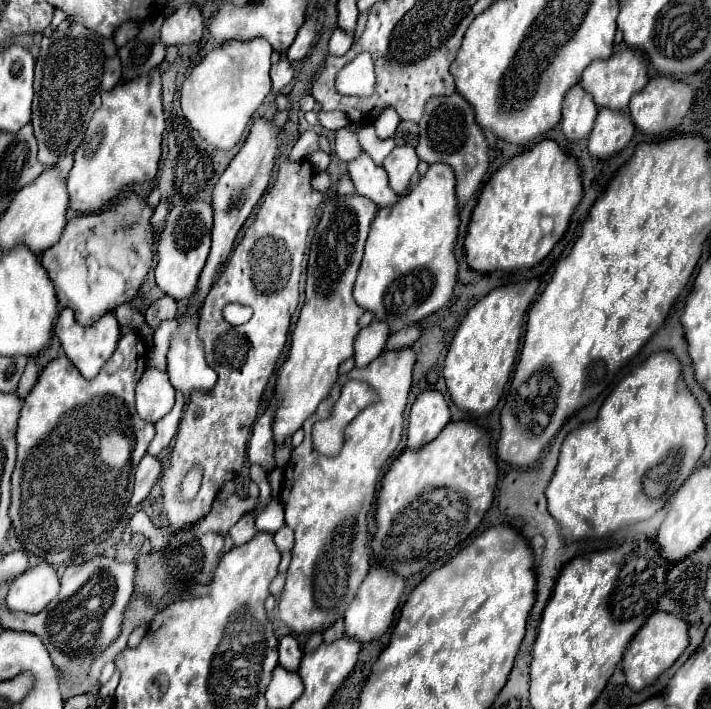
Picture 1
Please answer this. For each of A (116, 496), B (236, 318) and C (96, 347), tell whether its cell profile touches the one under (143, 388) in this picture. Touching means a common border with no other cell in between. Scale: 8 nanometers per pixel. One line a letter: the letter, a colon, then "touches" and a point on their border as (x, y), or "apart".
A: touches (135, 400)
B: apart
C: apart

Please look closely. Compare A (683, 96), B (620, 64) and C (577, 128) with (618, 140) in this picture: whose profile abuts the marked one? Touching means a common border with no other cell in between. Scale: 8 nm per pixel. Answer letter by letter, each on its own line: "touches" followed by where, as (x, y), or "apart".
A: touches (631, 120)
B: touches (613, 109)
C: touches (594, 122)

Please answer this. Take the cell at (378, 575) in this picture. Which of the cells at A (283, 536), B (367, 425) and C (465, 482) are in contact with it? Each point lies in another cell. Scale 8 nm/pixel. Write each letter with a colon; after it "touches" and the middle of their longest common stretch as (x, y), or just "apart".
A: apart
B: touches (356, 590)
C: touches (390, 571)

